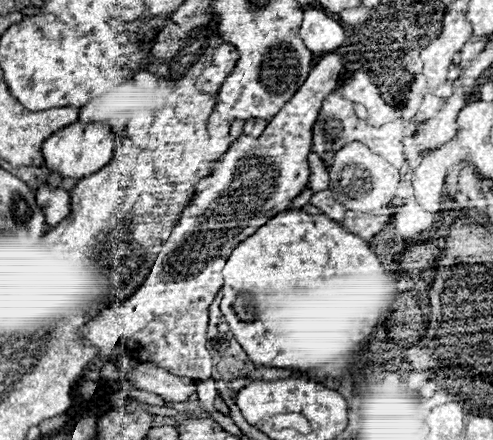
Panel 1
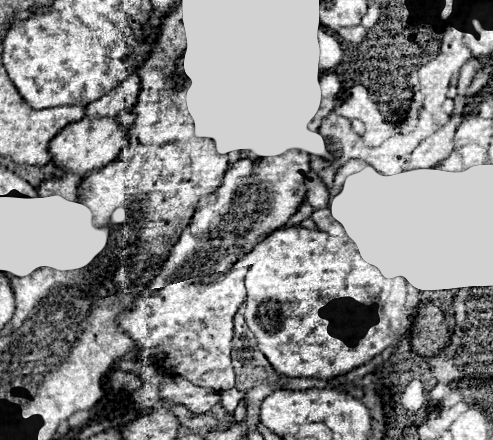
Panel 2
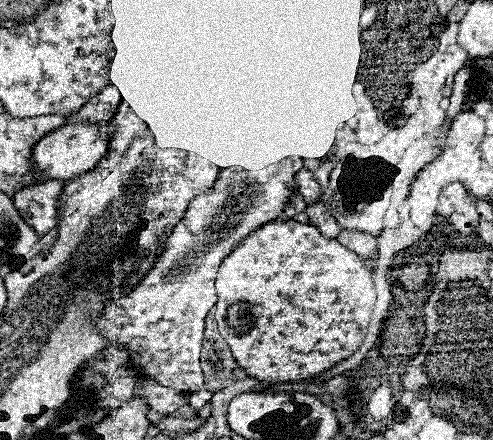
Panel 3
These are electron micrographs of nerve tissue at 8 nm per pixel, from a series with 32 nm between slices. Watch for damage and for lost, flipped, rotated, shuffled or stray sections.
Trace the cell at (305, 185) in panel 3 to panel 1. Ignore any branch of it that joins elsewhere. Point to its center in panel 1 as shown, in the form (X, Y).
(318, 182)

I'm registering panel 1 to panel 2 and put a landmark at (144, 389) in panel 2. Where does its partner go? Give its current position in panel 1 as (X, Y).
(121, 378)

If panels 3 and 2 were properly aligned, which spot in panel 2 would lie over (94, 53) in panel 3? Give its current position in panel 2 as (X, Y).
(114, 42)

